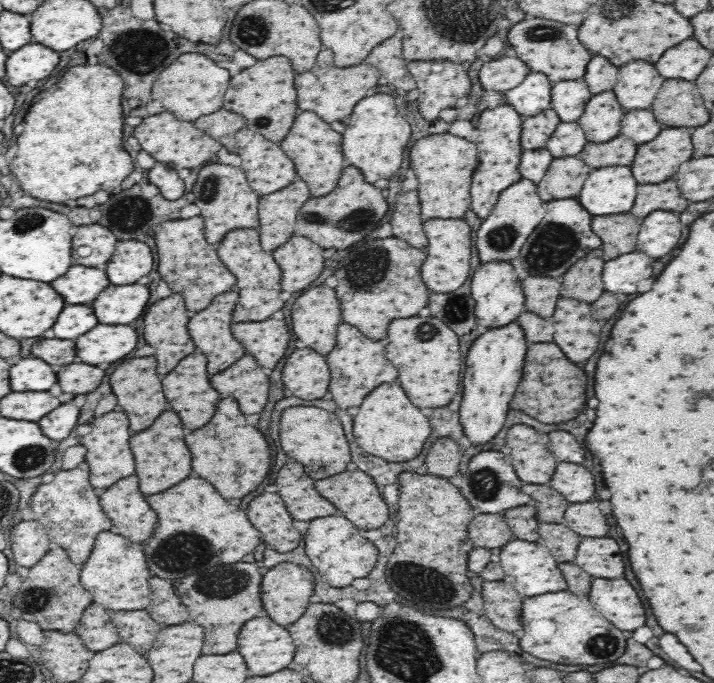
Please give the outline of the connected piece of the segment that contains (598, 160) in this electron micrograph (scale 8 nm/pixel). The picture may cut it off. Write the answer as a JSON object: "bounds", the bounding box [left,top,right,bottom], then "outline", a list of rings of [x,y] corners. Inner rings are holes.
{"bounds":[578,136,638,168],"outline":[[[616,136],[614,140],[604,142],[604,144],[587,142],[578,156],[592,168],[604,168],[604,166],[612,166],[612,164],[630,166],[636,150],[638,150],[638,146],[630,138]]]}

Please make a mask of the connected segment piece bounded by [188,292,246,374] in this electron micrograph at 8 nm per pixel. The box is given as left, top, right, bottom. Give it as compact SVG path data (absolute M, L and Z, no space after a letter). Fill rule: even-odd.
M224 292L224 294L216 296L216 300L212 300L212 304L206 310L202 310L190 318L190 324L188 324L190 336L196 342L196 346L202 350L202 354L208 358L208 372L212 372L212 374L226 370L236 360L240 360L240 356L246 354L244 348L240 346L240 342L236 342L230 332L230 322L232 322L232 312L234 312L236 302L238 302L236 292Z

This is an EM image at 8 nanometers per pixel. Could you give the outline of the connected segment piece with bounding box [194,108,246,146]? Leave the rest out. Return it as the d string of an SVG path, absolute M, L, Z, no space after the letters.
M222 108L222 110L218 110L210 116L204 116L204 118L196 120L194 124L196 124L196 128L204 130L208 136L216 138L220 144L232 146L236 132L246 126L246 120L238 114L232 114L232 112Z

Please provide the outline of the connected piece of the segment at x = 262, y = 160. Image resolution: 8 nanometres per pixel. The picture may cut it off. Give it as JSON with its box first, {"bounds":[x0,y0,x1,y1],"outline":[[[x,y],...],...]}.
{"bounds":[238,134,296,197],"outline":[[[256,134],[248,146],[240,148],[238,156],[242,158],[241,166],[244,168],[244,174],[246,174],[246,178],[248,178],[252,190],[254,190],[259,197],[272,194],[272,192],[276,192],[276,190],[282,190],[282,188],[286,188],[288,184],[292,184],[292,182],[296,180],[296,172],[294,172],[292,160],[280,150],[278,144],[266,140],[266,138],[260,136],[260,134]]]}

